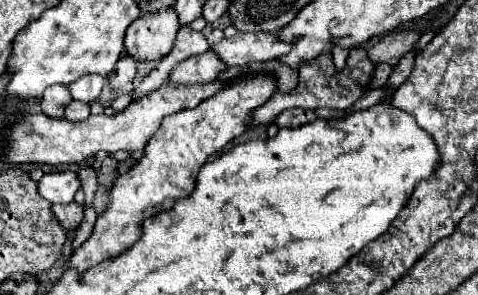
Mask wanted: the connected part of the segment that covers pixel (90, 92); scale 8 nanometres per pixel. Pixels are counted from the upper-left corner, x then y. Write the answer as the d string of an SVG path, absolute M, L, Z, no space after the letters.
M90 73L88 77L80 77L80 81L74 81L70 85L70 93L78 101L94 103L102 91L102 85L104 85L104 77L96 77L96 73Z

